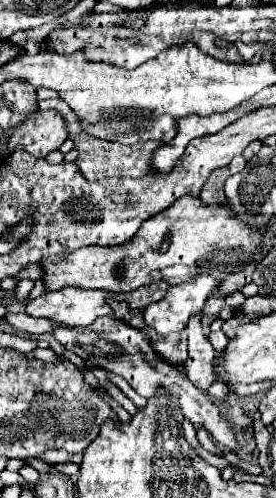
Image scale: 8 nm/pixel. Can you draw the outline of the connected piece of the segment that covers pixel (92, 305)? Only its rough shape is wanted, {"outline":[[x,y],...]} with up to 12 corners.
{"outline":[[61,288],[25,312],[71,326],[113,316],[103,290]]}

